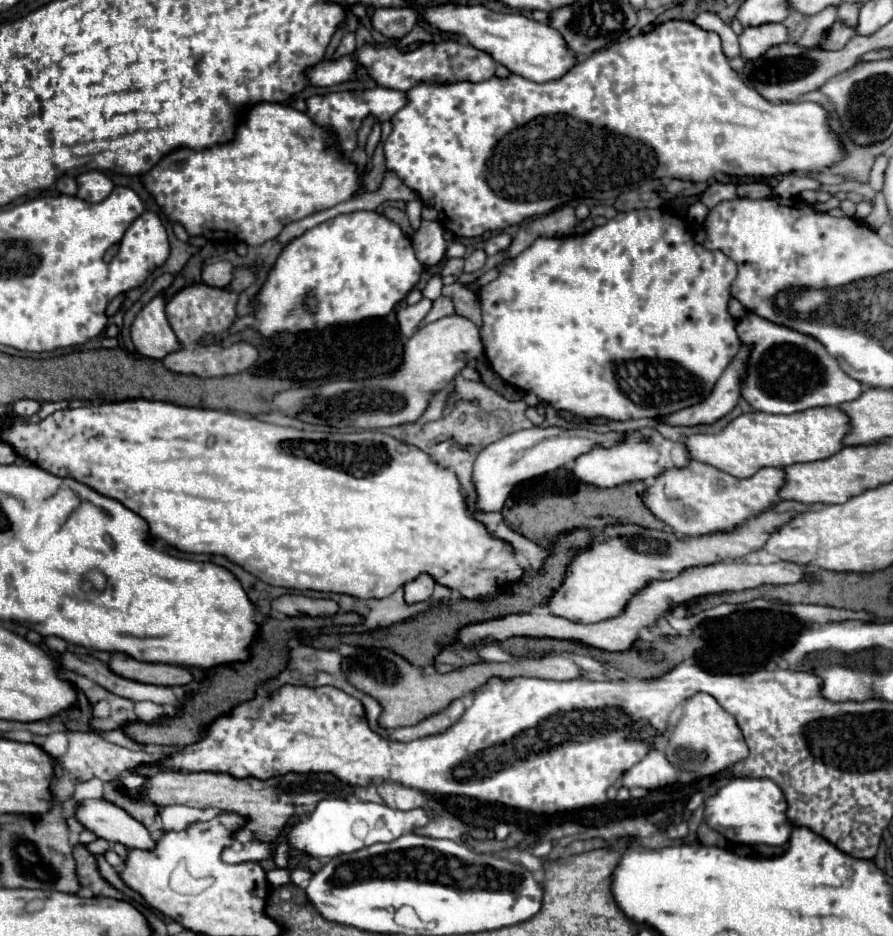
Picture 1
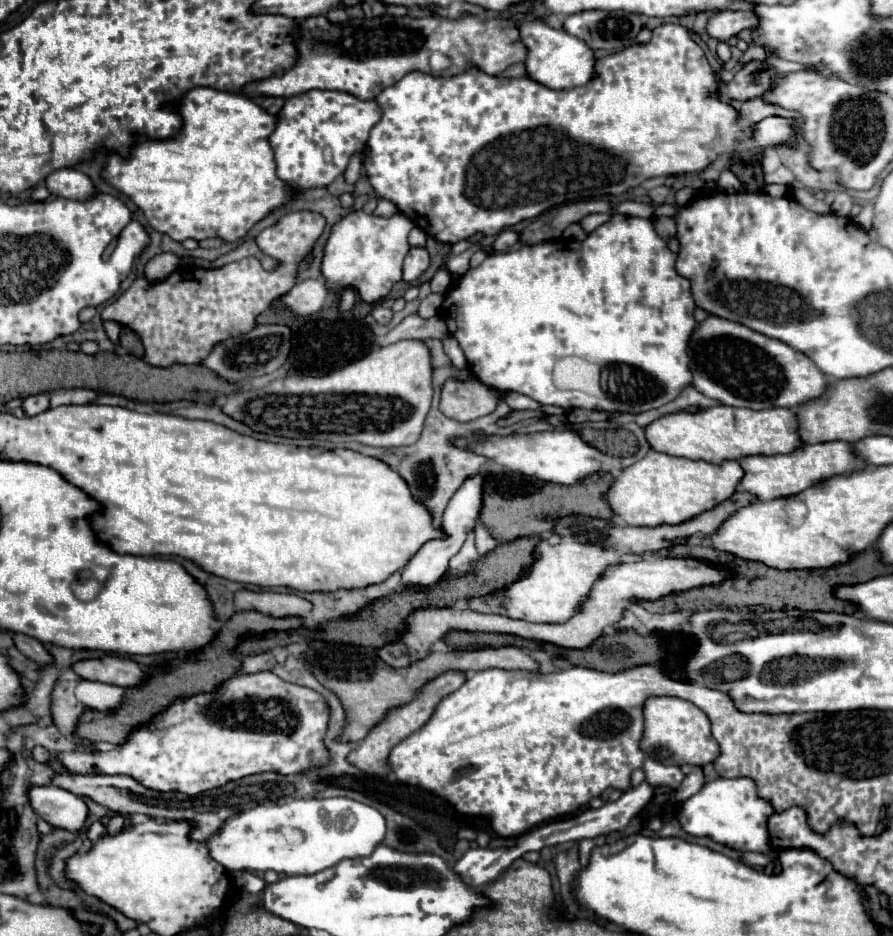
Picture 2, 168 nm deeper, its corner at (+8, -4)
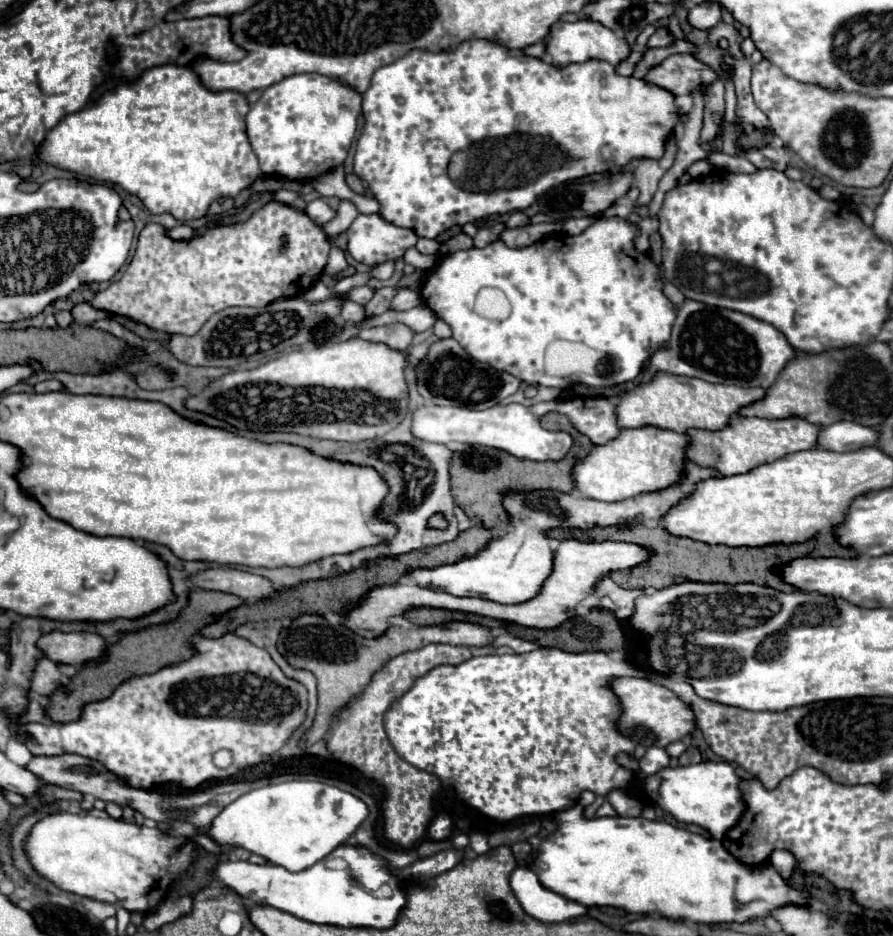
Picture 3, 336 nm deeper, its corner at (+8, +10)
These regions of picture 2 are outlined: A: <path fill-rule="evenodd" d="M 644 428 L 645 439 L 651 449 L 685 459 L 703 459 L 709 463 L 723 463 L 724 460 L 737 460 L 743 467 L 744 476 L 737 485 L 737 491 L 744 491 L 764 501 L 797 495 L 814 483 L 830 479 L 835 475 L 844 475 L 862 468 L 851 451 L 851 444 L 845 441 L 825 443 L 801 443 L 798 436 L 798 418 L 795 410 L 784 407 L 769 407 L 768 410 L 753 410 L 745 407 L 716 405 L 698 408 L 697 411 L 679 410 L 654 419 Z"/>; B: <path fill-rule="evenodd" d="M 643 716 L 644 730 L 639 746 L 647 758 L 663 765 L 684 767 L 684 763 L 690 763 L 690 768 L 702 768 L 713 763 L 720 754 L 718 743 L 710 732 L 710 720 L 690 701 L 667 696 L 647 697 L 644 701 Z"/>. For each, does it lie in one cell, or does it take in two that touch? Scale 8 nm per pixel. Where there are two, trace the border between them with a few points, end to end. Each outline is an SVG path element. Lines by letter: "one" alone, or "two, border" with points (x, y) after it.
A: two, border (801, 444), (787, 453), (767, 455), (745, 454), (737, 460)
B: one

